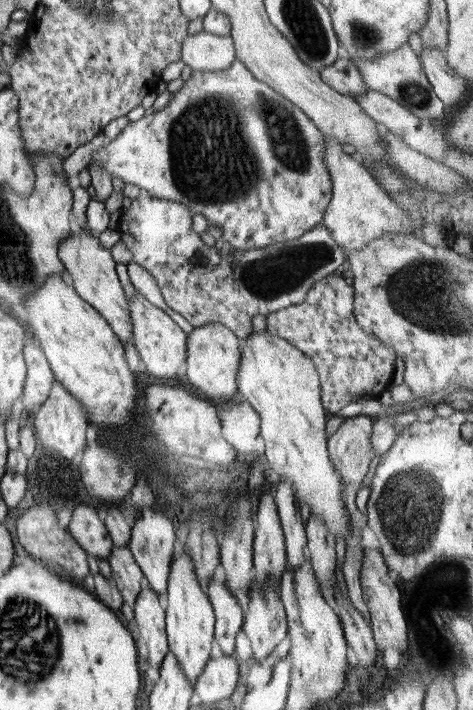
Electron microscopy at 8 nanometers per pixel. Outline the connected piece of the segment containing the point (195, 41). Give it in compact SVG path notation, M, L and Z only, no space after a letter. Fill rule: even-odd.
M204 30L183 40L181 60L192 70L223 71L236 60L231 35L220 36Z

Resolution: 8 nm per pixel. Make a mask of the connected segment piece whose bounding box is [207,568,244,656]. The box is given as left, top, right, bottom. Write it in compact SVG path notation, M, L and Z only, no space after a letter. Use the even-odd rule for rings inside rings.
M218 568L211 579L207 596L215 614L214 638L224 656L231 656L236 634L240 632L244 622L244 615L236 596L232 596L232 592L226 588L222 568Z

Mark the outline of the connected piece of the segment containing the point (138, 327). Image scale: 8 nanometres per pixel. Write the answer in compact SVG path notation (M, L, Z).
M137 294L132 297L129 300L129 304L132 318L132 339L134 340L134 346L138 351L141 362L146 366L146 374L152 374L152 376L158 376L158 378L174 378L180 372L182 364L186 362L188 341L186 333L182 331L182 328L164 310L156 308L143 295Z

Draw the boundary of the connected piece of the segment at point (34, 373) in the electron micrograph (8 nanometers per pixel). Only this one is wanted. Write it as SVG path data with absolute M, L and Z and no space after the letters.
M24 348L24 360L27 366L27 375L22 392L23 405L30 410L40 406L49 396L55 376L44 358L42 348Z

